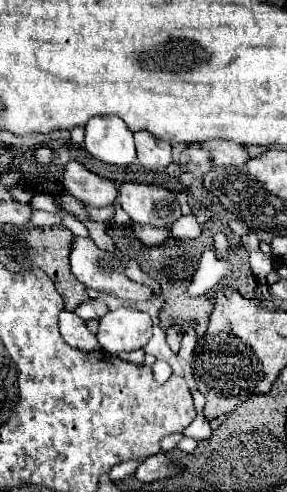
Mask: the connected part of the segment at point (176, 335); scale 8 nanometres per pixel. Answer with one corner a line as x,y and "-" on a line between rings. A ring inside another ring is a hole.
174,322
170,328
166,328
166,330
164,330
164,334
166,334
166,342
168,342
168,346
170,346
171,350
178,352
180,348
180,342
183,337
180,324
178,324
178,322

